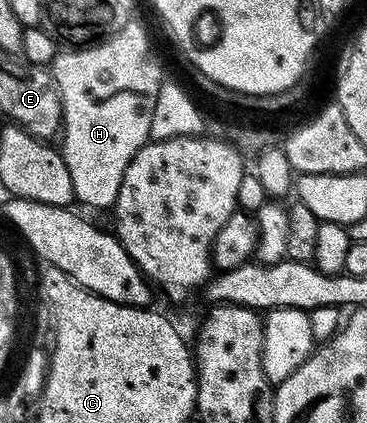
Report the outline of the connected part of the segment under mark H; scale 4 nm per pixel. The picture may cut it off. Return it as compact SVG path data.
M135 20L127 21L118 34L85 48L70 48L59 53L52 63L54 83L62 98L62 129L60 153L66 162L68 176L72 176L74 197L86 206L113 207L124 172L141 146L151 141L150 125L152 108L156 108L156 96L164 81L162 70L150 51L150 38L146 30Z

